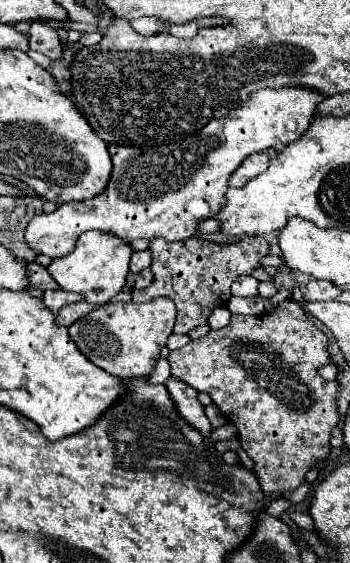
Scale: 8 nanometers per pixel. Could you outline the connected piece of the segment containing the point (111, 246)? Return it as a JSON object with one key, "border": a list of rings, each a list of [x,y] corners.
{"border":[[[85,232],[77,240],[75,250],[71,254],[59,258],[59,260],[53,260],[47,270],[53,276],[53,280],[59,284],[59,288],[83,294],[85,302],[107,304],[125,286],[125,278],[127,278],[127,272],[129,272],[129,258],[131,258],[131,254],[133,252],[131,252],[129,244],[123,242],[121,238],[113,236],[113,234]]]}

